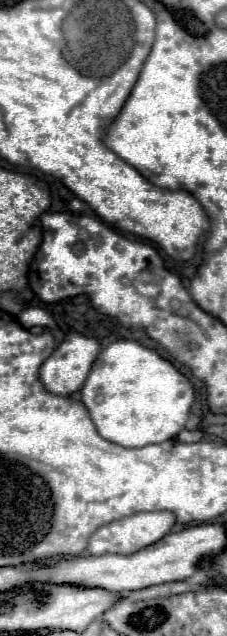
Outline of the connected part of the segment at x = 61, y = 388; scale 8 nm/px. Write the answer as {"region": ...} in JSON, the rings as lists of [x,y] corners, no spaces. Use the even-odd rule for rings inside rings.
{"region":[[[71,332],[41,366],[41,382],[59,396],[71,396],[81,390],[101,344],[93,336]]]}

